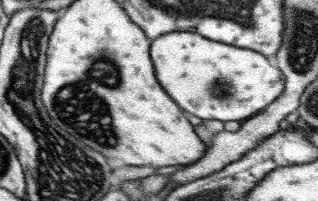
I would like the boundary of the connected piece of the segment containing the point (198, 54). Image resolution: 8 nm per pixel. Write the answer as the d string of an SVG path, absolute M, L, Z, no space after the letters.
M167 33L151 42L150 57L156 78L163 90L177 103L183 111L202 120L219 120L243 122L247 118L261 113L271 102L274 102L284 87L284 75L275 66L272 58L257 53L252 49L243 49L235 45L209 41L197 33Z

